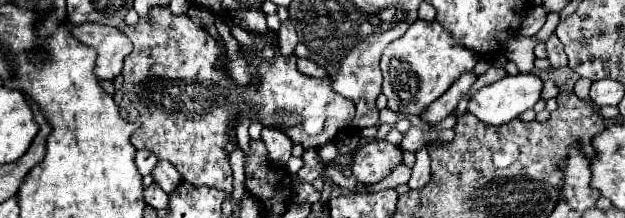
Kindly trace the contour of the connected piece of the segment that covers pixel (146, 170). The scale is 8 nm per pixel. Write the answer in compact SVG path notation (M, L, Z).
M139 150L135 162L137 162L137 170L145 176L145 174L151 174L151 170L155 168L157 156L153 152L149 152L149 150Z

